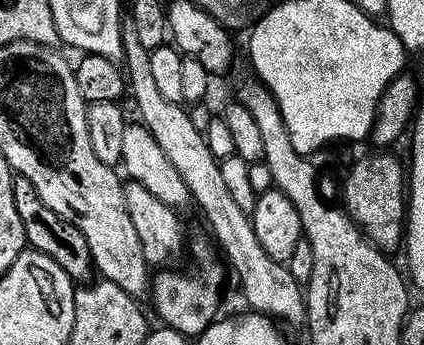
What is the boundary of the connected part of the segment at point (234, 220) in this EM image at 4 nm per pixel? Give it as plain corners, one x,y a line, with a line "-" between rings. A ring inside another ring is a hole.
130,18
124,19
122,25
122,63
125,65
125,75
129,83
129,96
135,99
135,108
139,111
138,119
149,130
149,134
153,134
157,146
161,146
161,150
165,150
165,158
169,158
169,162
173,162
173,166
177,166
177,174
181,174
188,190
191,191
194,203
199,203
199,208
203,211
203,216
207,219
212,234
215,235
216,241
214,240
214,243
218,245
221,252
221,247
223,247
223,252
227,255
228,260
226,260
226,263
229,268
229,263
231,263
231,268
235,271
236,278
239,279
239,288
243,291
244,298
247,299
246,307
262,312
263,315
272,317
284,325
302,325
307,319
307,301
304,289
295,281
286,264
277,262
273,258
269,258
269,254
265,254
261,242
257,242
257,234
251,225
250,215
245,210
241,210
241,206
237,206
237,201
229,195
229,189
225,186
225,178
221,174
221,162
209,150
204,129
200,125
199,128
195,125
194,118
186,112
188,109
183,104
169,102
169,98
165,98
157,91
157,81
153,79
153,69
149,67
149,52
145,50
145,46
141,46
141,41
137,39
137,30
133,27

